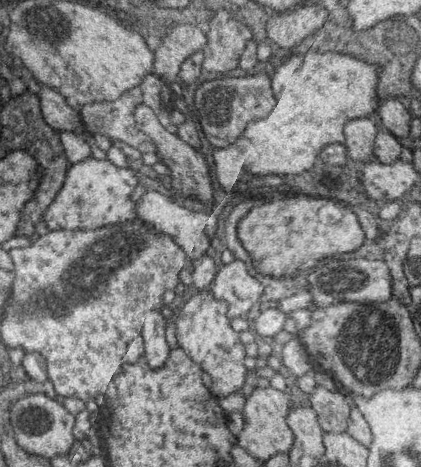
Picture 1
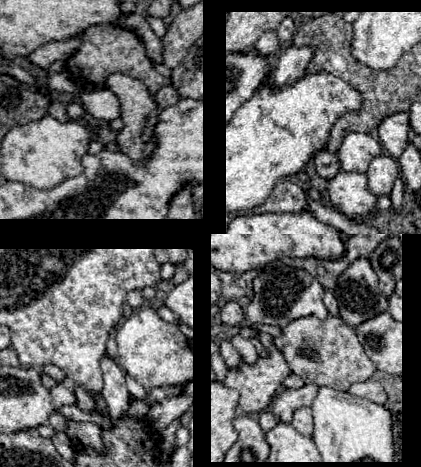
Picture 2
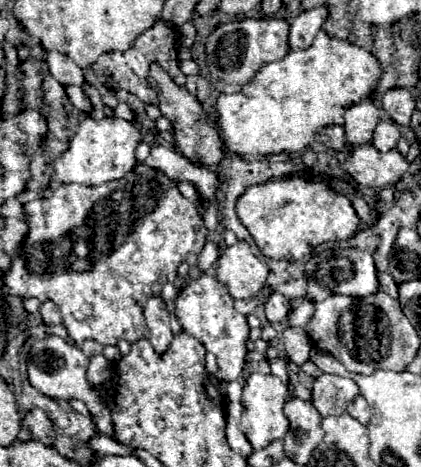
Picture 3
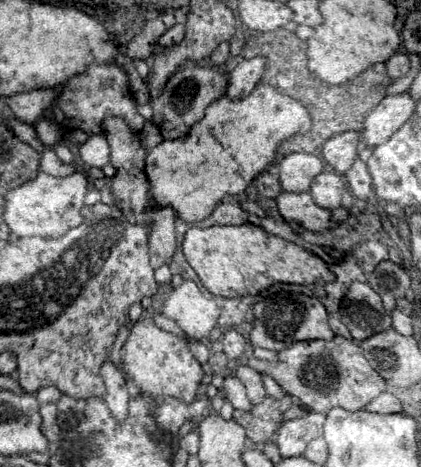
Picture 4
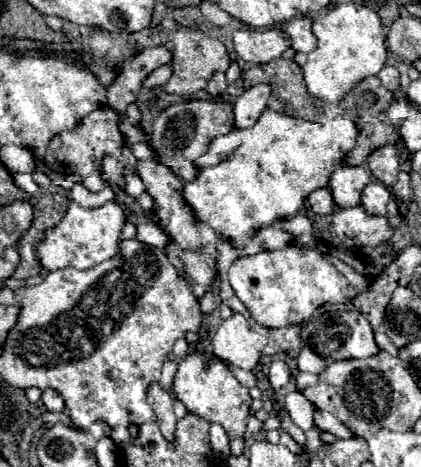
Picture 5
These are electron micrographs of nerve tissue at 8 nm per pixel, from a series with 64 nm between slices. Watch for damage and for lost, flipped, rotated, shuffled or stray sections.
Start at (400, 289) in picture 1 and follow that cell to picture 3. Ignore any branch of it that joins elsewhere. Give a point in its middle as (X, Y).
(386, 282)

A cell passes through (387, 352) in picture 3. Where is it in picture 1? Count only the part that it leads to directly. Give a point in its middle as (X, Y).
(370, 348)

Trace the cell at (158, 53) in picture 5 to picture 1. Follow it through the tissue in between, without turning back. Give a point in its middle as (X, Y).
(184, 40)

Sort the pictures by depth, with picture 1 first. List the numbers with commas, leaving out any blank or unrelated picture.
1, 3, 5, 4, 2

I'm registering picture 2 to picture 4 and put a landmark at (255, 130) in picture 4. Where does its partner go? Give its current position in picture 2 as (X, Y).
(314, 111)

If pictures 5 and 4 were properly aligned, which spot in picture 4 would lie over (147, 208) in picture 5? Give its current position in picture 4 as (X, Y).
(116, 176)

